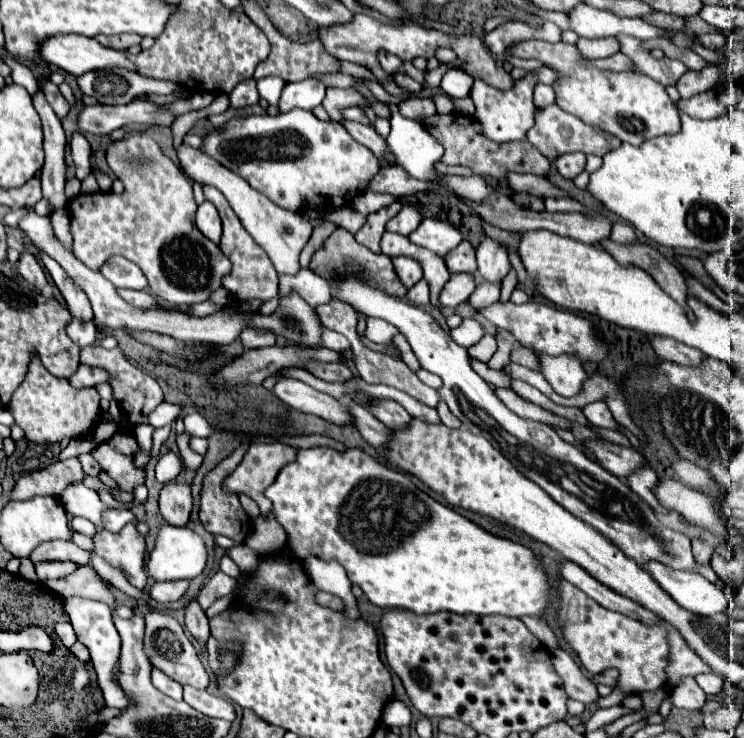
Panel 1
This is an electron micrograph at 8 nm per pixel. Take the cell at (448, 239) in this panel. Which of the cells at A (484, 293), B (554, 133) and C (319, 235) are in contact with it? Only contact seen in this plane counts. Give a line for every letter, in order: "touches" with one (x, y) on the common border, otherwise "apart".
A: apart
B: apart
C: apart

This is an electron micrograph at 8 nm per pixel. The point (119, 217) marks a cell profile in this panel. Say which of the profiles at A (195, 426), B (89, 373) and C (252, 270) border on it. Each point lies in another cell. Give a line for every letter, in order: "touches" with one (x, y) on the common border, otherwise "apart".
A: apart
B: apart
C: touches (229, 262)

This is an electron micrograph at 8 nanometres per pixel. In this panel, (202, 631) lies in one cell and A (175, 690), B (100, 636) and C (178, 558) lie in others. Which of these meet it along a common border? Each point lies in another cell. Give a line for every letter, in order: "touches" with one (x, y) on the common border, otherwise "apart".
A: apart
B: apart
C: apart

